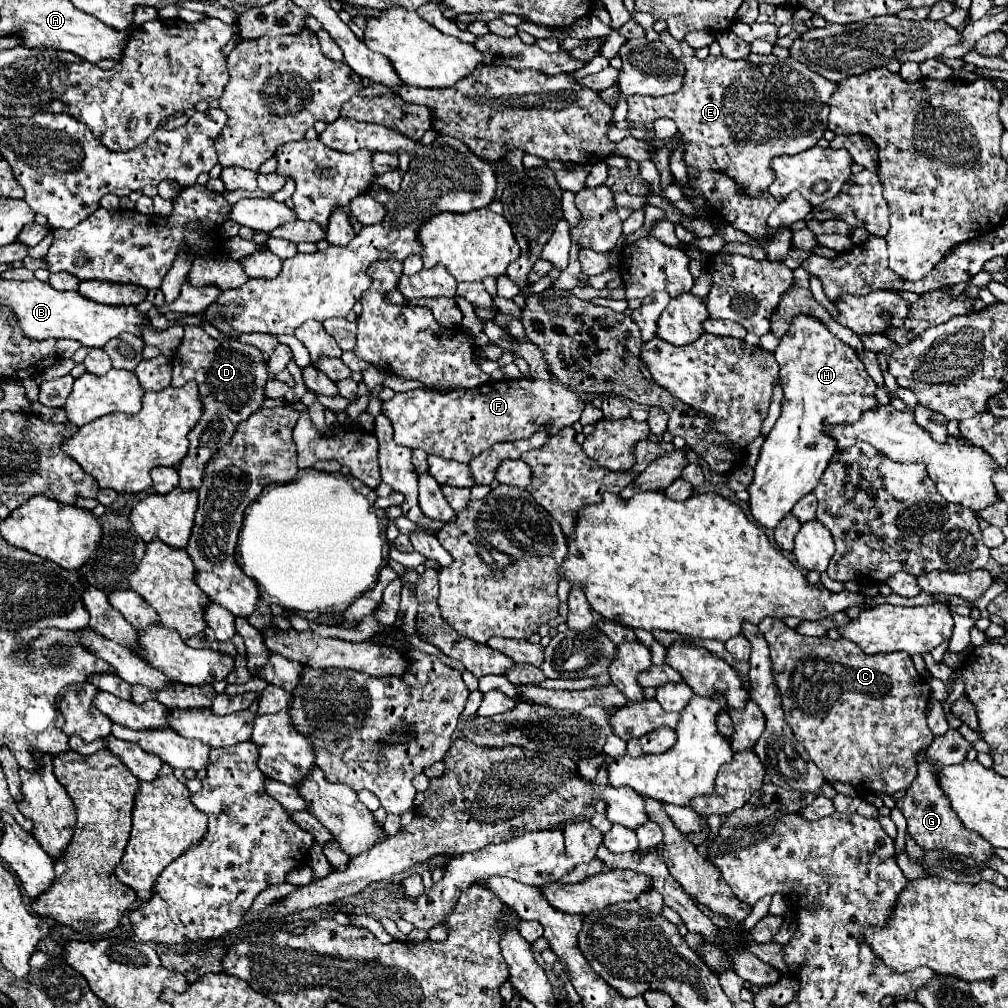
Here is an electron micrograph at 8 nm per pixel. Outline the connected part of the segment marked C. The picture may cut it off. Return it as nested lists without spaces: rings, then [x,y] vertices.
[[[765,618],[759,624],[759,630],[769,642],[773,676],[781,694],[785,722],[791,726],[795,738],[805,746],[823,776],[831,784],[847,782],[885,794],[909,788],[917,776],[917,754],[927,750],[935,738],[927,726],[929,684],[917,674],[911,656],[907,652],[865,656],[865,652],[861,652],[861,648],[851,640],[801,636],[783,620]]]

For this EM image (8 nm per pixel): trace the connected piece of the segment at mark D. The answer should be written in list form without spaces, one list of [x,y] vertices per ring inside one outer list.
[[[185,326],[185,336],[177,348],[179,360],[173,360],[173,386],[181,386],[189,380],[199,384],[203,416],[197,426],[189,432],[189,452],[179,468],[179,486],[181,488],[199,488],[201,474],[205,464],[213,454],[219,452],[225,444],[229,444],[237,424],[245,422],[255,410],[265,402],[265,382],[269,380],[269,372],[265,370],[263,352],[255,346],[233,342],[213,340],[201,326]]]

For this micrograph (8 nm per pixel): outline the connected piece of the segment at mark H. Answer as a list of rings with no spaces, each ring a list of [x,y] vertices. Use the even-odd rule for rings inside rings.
[[[793,316],[789,330],[775,350],[775,358],[781,366],[781,416],[765,438],[755,466],[755,478],[747,488],[751,494],[751,514],[767,528],[775,528],[793,510],[797,500],[813,492],[821,480],[837,450],[837,440],[825,428],[833,424],[855,424],[869,408],[877,408],[879,404],[875,398],[877,384],[869,378],[857,352],[843,340],[837,340],[815,316]]]

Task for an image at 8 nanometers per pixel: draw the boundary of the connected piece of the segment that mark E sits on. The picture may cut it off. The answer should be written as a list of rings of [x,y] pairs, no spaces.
[[[663,30],[659,38],[685,64],[685,84],[669,96],[627,96],[627,120],[643,128],[651,128],[657,118],[675,120],[679,128],[677,140],[687,144],[687,166],[723,170],[737,180],[745,194],[759,196],[773,182],[769,162],[775,156],[799,154],[815,146],[827,130],[823,106],[827,106],[837,84],[811,72],[807,66],[773,54],[749,54],[741,60],[729,60],[725,56],[699,60],[693,48],[685,40],[675,40],[669,30]]]

